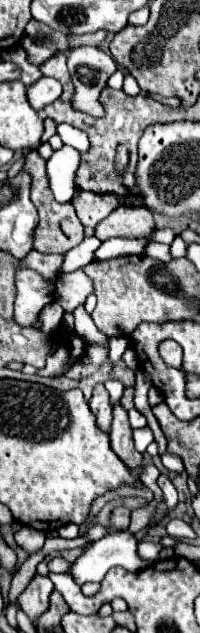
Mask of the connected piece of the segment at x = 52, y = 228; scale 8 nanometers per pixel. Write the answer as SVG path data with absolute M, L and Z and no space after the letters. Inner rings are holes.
M32 150L28 154L24 170L28 170L32 174L32 202L38 208L38 214L40 214L40 224L38 224L38 228L34 232L34 248L38 252L44 252L44 254L66 254L70 248L74 248L74 246L78 246L82 242L82 224L80 224L76 212L74 212L70 202L60 204L60 202L54 200L54 196L52 196L52 192L48 188L48 180L46 180L46 162L38 156L36 150ZM62 220L70 220L70 224L72 224L70 226L72 232L68 230L68 236L64 234L64 230L60 226Z

